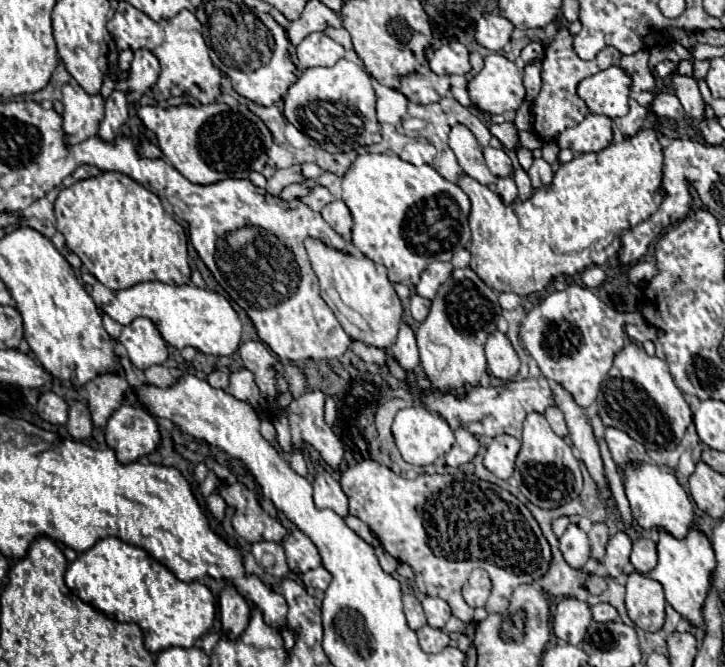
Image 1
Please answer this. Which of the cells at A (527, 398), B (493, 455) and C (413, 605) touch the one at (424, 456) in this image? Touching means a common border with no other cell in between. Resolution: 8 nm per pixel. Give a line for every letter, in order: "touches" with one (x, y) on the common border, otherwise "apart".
A: touches (437, 414)
B: apart
C: apart

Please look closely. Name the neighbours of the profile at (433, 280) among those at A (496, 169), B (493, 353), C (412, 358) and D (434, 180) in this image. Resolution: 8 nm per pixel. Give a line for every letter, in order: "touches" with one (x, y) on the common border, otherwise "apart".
A: apart
B: apart
C: apart
D: touches (427, 267)

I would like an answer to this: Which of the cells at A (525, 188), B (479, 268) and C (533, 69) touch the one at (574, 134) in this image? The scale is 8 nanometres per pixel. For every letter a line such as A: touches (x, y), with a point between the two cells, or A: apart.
A: apart
B: touches (594, 151)
C: apart

